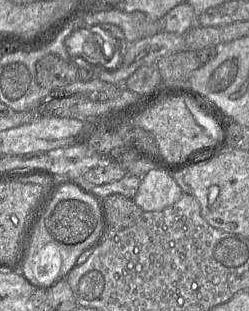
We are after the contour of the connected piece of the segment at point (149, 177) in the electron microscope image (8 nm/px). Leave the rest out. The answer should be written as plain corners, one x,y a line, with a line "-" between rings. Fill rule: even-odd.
152,169
141,178
134,201
143,212
162,211
184,194
170,173

